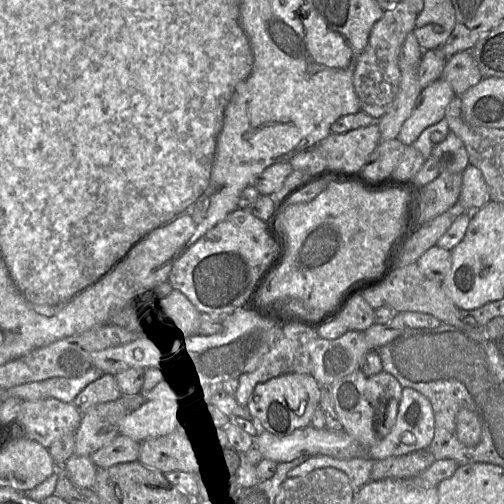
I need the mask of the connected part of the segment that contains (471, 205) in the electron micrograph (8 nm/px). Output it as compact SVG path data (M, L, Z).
M469 164L462 172L462 189L458 202L467 212L474 212L490 201L489 189L481 170Z

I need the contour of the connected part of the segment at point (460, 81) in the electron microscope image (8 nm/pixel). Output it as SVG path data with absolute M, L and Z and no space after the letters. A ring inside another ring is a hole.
M460 51L447 58L441 79L450 84L457 96L461 96L479 83L483 76L470 51Z

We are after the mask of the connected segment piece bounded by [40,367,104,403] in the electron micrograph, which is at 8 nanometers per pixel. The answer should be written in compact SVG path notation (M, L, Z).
M96 367L90 368L77 378L53 377L41 381L44 397L52 397L65 403L72 403L74 398L90 383L104 374Z

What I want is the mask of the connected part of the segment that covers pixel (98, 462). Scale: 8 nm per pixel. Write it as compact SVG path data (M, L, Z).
M118 435L110 443L92 453L89 457L98 469L120 463L138 461L140 442L128 436Z

